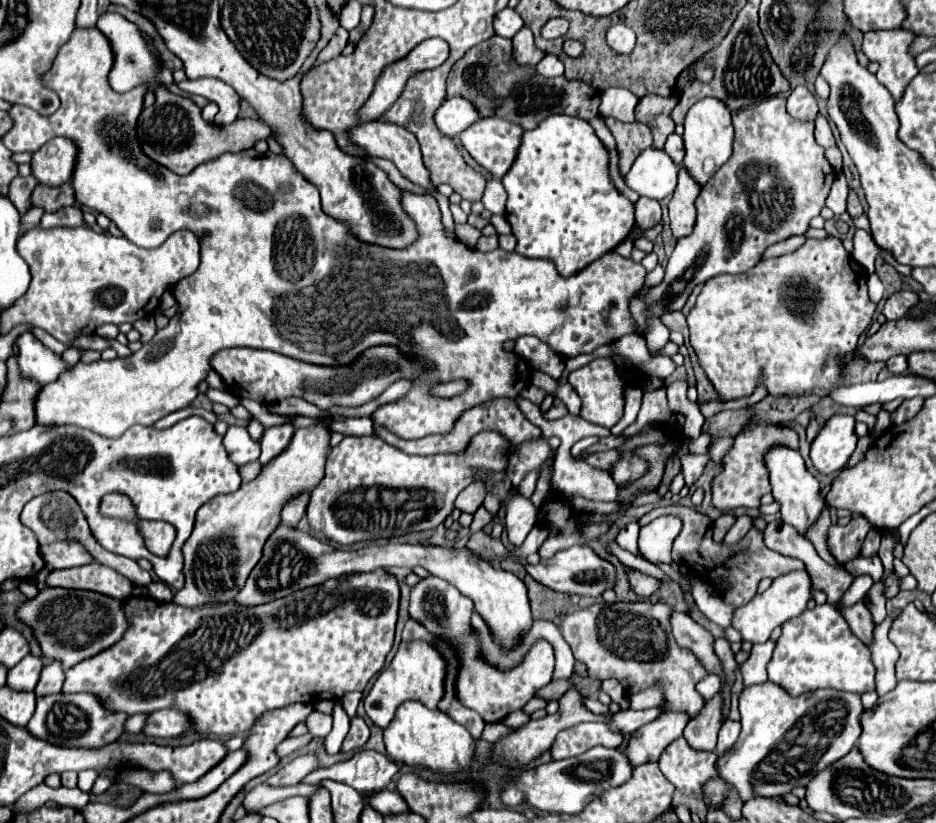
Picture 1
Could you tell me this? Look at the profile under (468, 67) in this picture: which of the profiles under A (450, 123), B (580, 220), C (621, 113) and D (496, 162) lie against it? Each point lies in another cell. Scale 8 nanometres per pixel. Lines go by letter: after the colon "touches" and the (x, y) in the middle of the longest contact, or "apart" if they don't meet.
A: touches (468, 103)
B: touches (558, 113)
C: touches (599, 103)
D: touches (505, 120)

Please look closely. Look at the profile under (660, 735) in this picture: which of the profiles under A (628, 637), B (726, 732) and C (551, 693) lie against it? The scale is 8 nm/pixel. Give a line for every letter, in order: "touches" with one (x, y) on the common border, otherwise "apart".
A: touches (677, 711)
B: apart
C: apart

